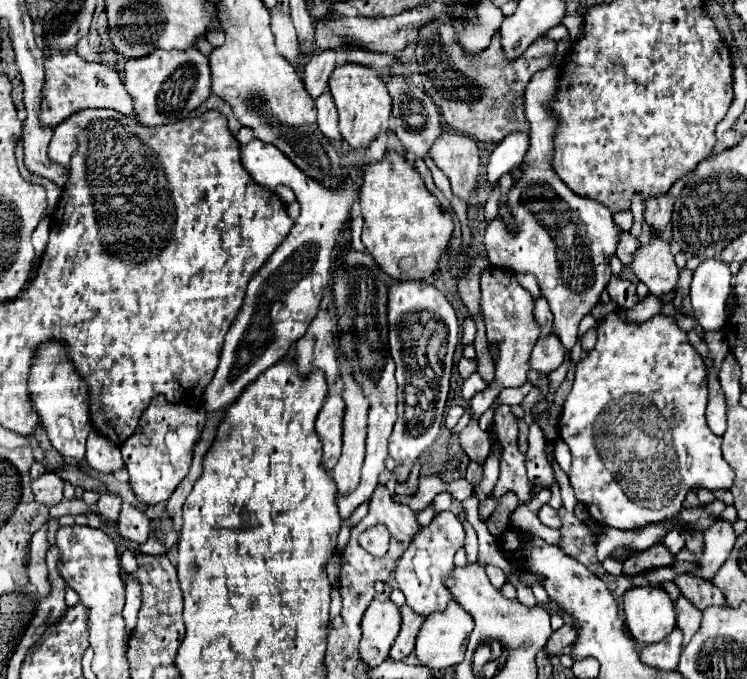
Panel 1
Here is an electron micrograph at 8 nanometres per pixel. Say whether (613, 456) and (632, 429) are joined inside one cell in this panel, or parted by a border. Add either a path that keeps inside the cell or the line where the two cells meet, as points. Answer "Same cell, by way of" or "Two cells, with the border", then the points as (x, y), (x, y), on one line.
Same cell, by way of (624, 445)

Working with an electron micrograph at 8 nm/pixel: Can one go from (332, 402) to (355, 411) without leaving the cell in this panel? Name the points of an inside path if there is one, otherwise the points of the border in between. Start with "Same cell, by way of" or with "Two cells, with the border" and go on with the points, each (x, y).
Two cells, with the border (331, 471), (334, 469), (334, 466), (338, 463), (343, 448), (342, 424), (344, 412), (346, 409), (346, 403), (344, 402), (344, 399), (341, 395)

